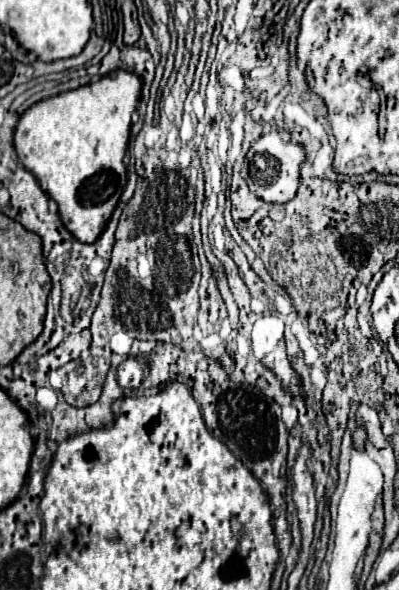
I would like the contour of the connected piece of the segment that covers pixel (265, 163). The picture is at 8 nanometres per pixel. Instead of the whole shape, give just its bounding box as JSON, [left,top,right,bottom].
[246,132,304,202]

